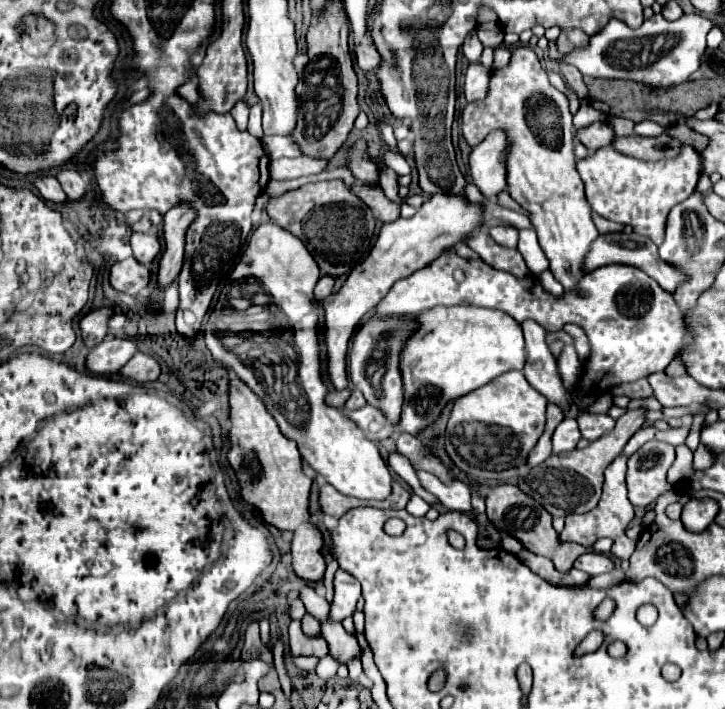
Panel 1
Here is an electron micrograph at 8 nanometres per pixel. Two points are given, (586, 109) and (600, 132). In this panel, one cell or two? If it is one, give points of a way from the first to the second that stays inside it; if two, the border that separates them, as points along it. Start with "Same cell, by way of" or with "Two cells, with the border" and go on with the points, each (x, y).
Two cells, with the border (575, 131), (586, 129), (587, 127), (589, 127), (589, 125), (595, 124), (599, 121), (608, 121)

